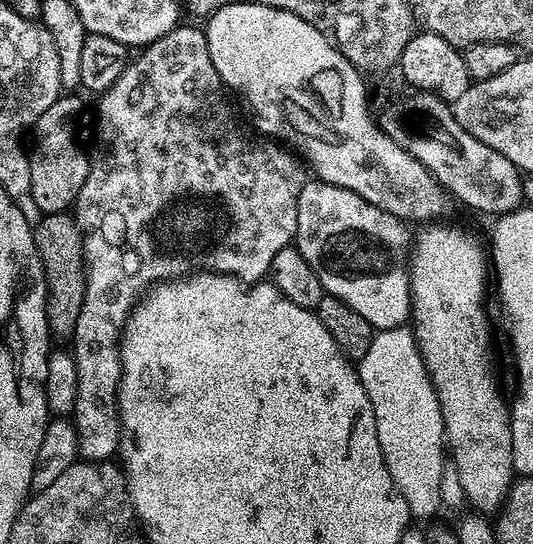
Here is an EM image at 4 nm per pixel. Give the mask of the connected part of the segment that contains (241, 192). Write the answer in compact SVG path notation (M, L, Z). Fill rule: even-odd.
M176 26L169 34L162 36L160 40L155 40L152 44L146 45L140 51L143 53L136 60L134 57L128 63L127 69L121 74L121 78L117 78L117 82L113 82L113 86L109 86L109 90L105 90L98 97L99 113L95 116L95 149L90 149L89 159L91 165L89 166L89 174L85 178L85 186L81 186L81 194L76 198L73 209L79 233L83 235L83 263L87 274L85 302L81 302L81 314L77 318L77 326L73 337L73 345L75 344L73 355L77 366L77 402L73 413L73 423L76 437L79 439L77 452L83 460L111 460L119 451L121 435L119 427L119 379L123 373L123 367L119 361L119 337L140 293L158 282L172 280L196 270L223 272L226 276L235 276L244 282L262 281L271 271L271 263L277 254L277 250L288 247L295 239L297 202L301 198L301 190L304 184L309 179L304 165L284 145L260 134L258 131L252 130L250 127L247 129L243 125L242 118L235 113L235 108L231 105L232 97L229 95L223 79L217 74L217 66L213 66L213 58L209 58L206 31L202 27L183 27Z

